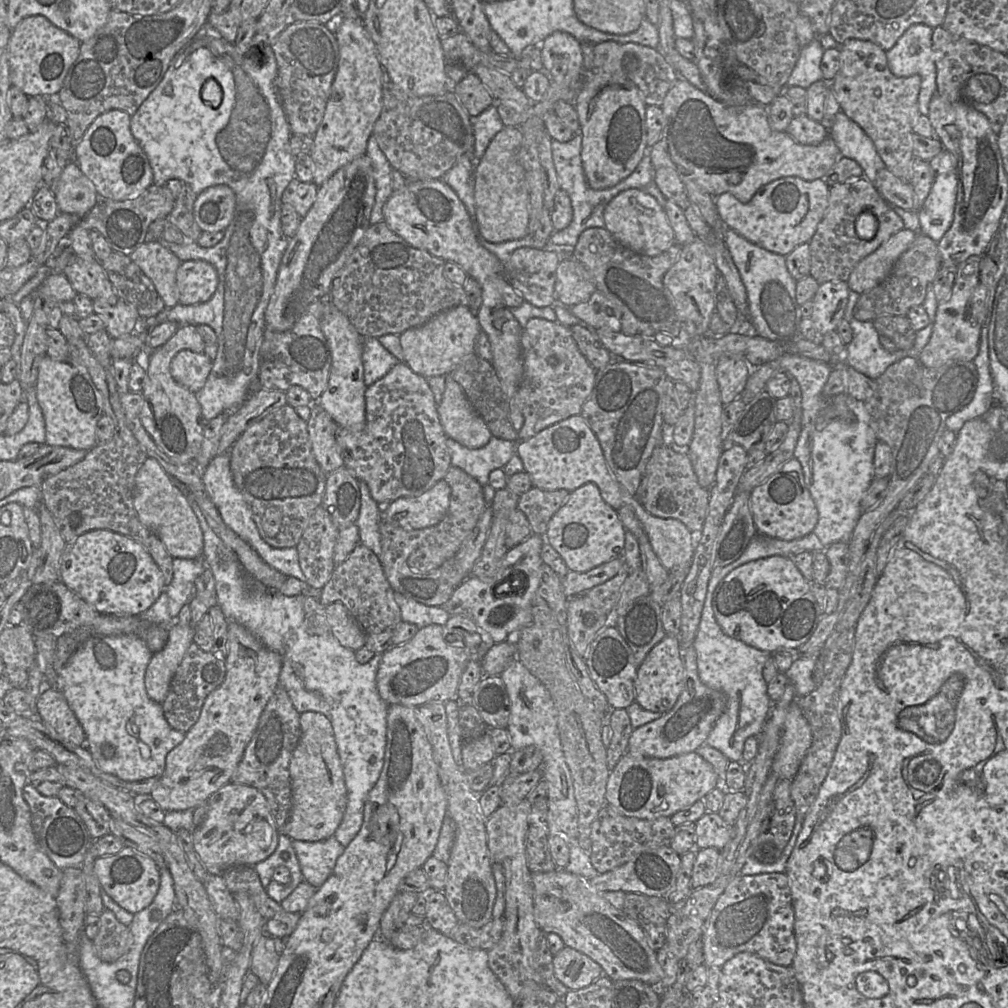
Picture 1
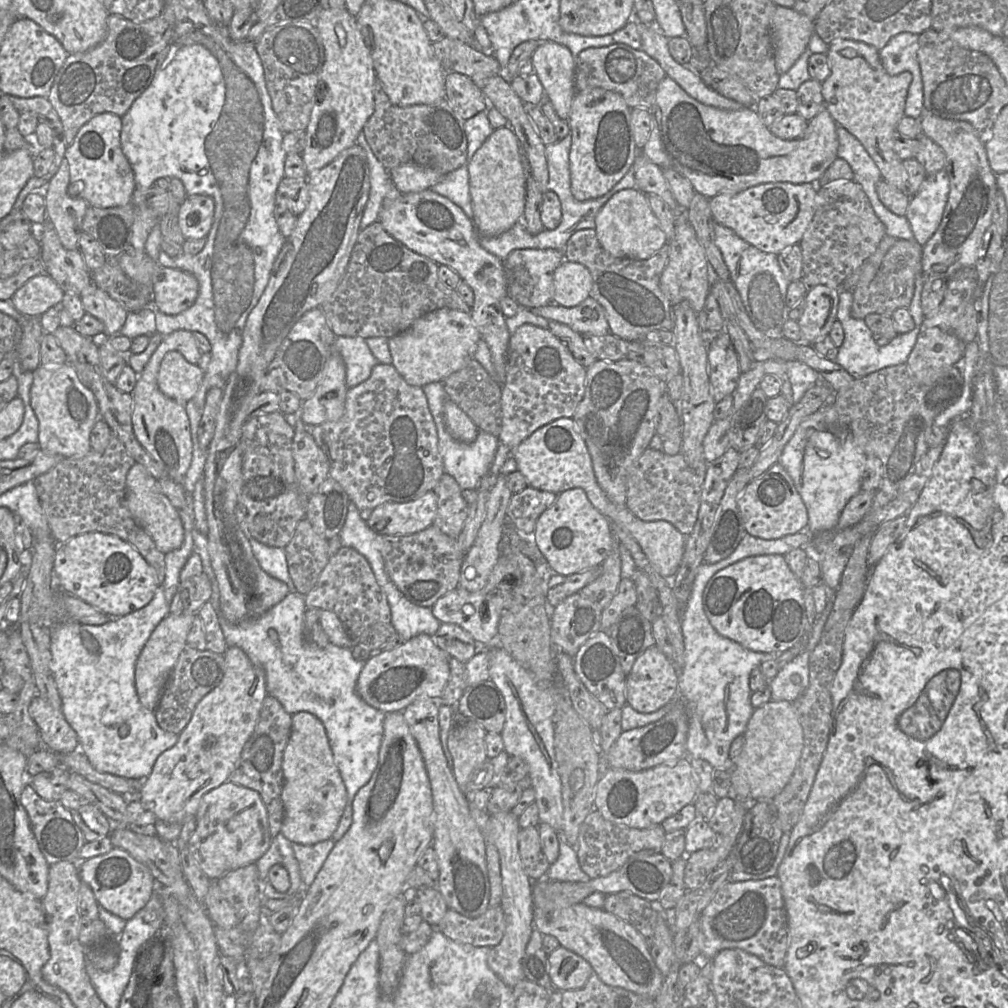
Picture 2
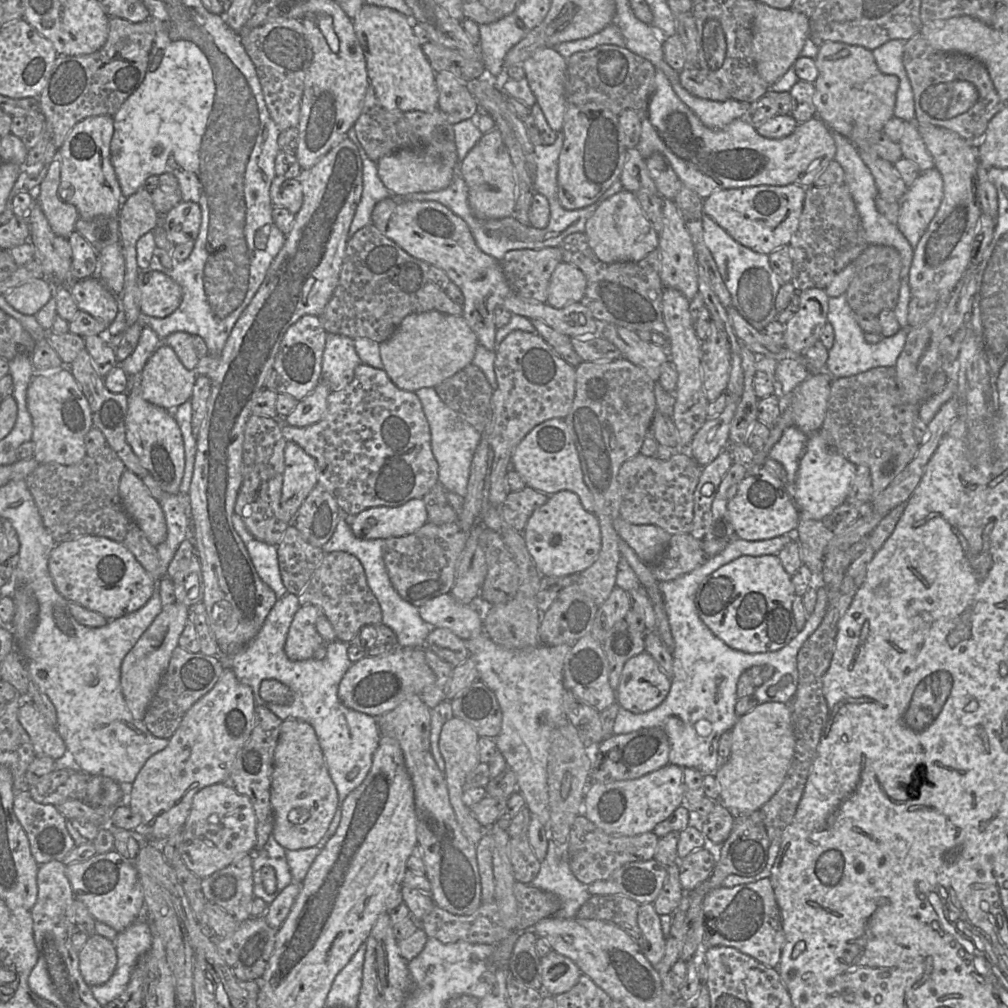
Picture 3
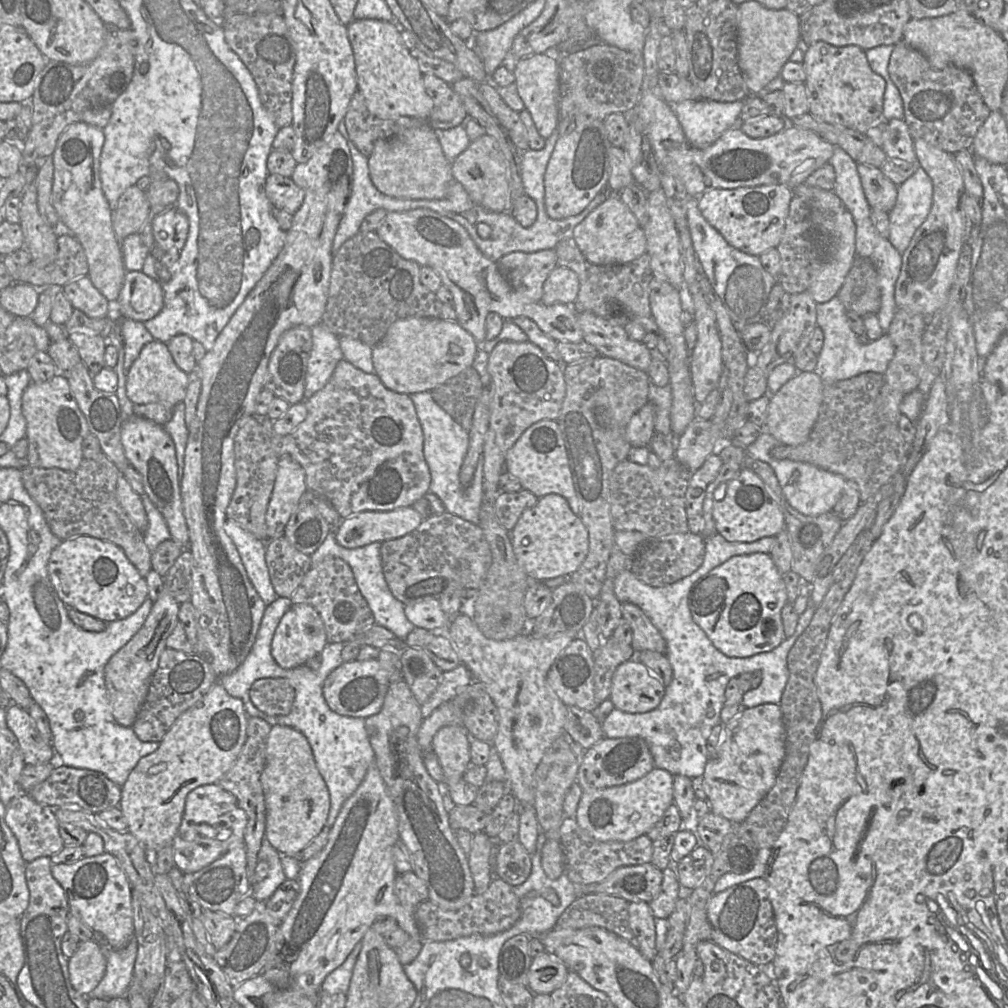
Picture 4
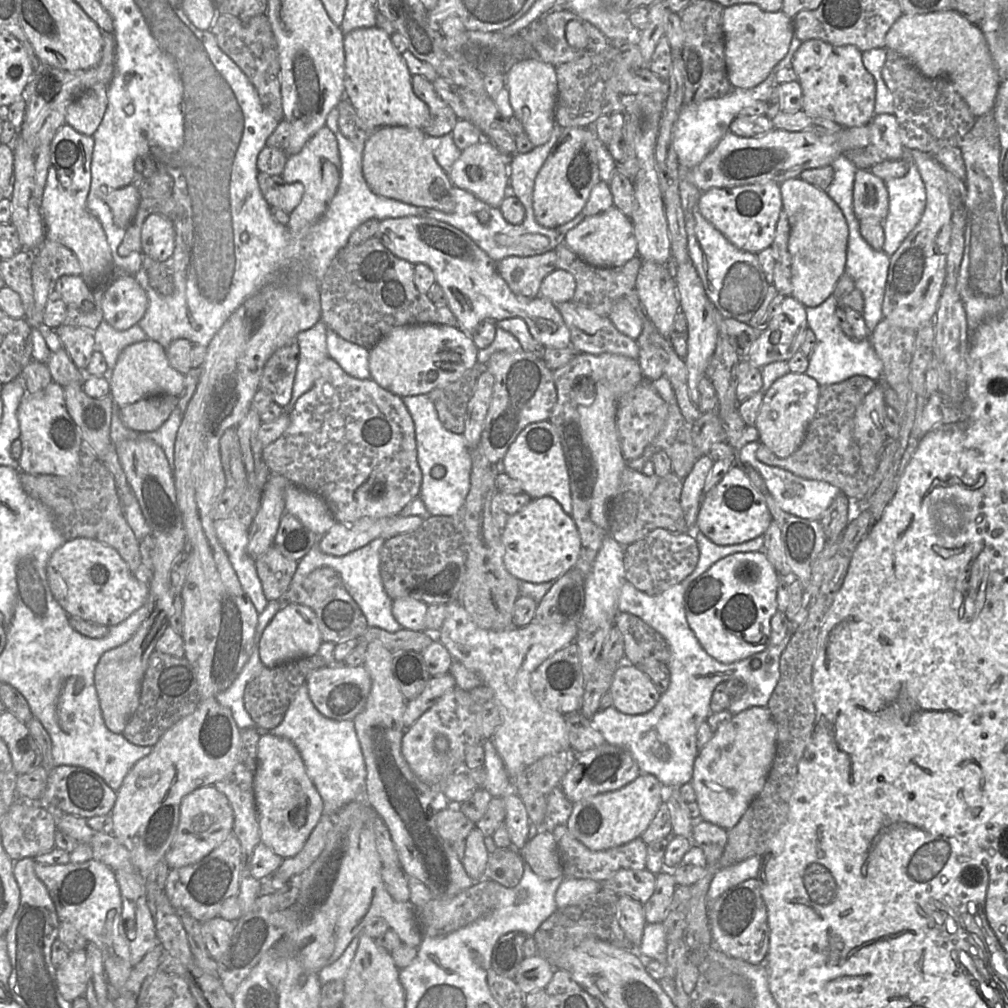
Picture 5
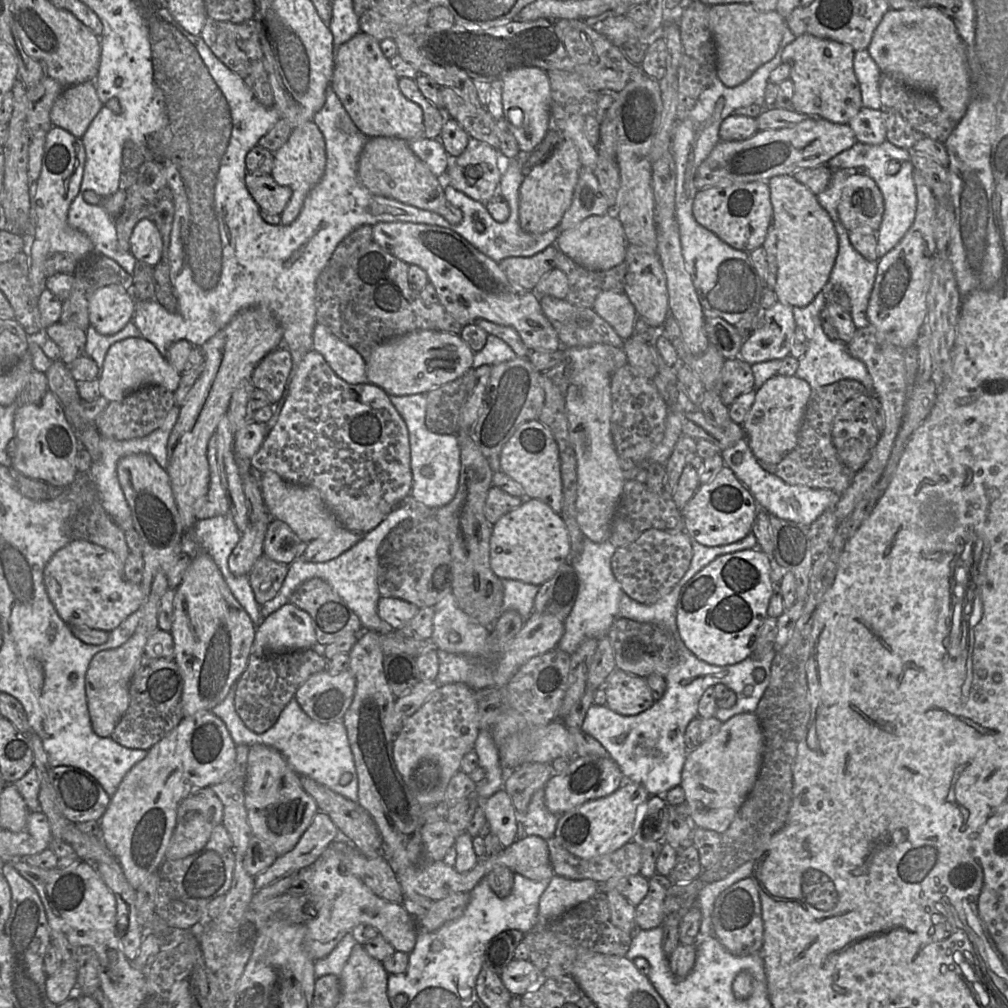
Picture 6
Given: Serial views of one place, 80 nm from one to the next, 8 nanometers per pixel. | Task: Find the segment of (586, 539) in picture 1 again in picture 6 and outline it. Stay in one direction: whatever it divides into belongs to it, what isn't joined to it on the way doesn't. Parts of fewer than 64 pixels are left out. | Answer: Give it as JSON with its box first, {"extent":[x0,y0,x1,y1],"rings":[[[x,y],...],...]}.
{"extent":[490,498,570,586],"rings":[[[525,498],[521,506],[493,525],[490,565],[502,580],[518,580],[540,586],[551,579],[562,564],[569,562],[570,557],[570,536],[563,518],[541,500]]]}

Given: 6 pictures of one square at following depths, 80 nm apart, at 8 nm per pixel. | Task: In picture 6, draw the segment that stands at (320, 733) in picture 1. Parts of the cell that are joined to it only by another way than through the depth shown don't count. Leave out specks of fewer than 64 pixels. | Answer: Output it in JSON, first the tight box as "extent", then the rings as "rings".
{"extent":[245,744,319,856],"rings":[[[256,744],[250,747],[245,783],[245,808],[253,836],[267,843],[277,856],[291,851],[319,812],[315,800],[305,792],[300,775],[276,749]]]}

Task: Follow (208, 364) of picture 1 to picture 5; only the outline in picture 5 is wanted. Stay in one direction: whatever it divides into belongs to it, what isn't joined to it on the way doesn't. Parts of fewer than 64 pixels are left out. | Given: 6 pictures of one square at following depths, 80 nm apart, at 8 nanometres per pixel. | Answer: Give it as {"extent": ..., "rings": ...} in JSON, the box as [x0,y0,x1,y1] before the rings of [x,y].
{"extent":[109,339,184,407],"rings":[[[147,339],[129,345],[121,351],[109,378],[109,395],[119,407],[157,395],[177,398],[183,388],[183,381],[184,375],[170,365],[166,348],[156,341]]]}

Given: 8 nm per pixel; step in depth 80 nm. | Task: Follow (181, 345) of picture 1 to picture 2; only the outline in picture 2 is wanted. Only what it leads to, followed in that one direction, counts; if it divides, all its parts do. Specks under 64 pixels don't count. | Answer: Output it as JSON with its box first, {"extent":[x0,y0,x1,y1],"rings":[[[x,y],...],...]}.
{"extent":[130,330,202,483],"rings":[[[176,330],[164,336],[145,365],[138,374],[137,383],[130,393],[133,399],[132,426],[133,432],[142,445],[165,471],[167,476],[175,482],[182,483],[193,457],[192,437],[189,417],[185,404],[166,396],[158,386],[157,375],[161,361],[169,351],[178,351],[191,364],[197,364],[202,357],[194,337],[189,330]]]}

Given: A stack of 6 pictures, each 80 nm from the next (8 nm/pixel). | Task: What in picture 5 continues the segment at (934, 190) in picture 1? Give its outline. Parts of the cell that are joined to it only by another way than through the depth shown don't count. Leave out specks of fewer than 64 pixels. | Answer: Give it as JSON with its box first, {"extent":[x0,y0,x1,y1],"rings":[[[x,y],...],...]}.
{"extent":[881,163,926,256],"rings":[[[910,163],[909,170],[904,177],[886,180],[885,185],[889,194],[889,208],[883,220],[885,241],[881,250],[891,256],[920,221],[926,206],[926,190],[914,163]]]}

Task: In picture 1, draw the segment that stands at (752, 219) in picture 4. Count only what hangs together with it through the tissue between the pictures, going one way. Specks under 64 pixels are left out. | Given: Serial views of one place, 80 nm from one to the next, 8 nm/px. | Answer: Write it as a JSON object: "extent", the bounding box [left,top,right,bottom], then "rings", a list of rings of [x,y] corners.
{"extent":[714,176,830,256],"rings":[[[787,176],[761,187],[747,203],[742,203],[730,193],[714,199],[725,227],[765,250],[787,256],[797,246],[808,243],[815,234],[828,206],[829,189],[830,184],[824,178],[807,181]]]}

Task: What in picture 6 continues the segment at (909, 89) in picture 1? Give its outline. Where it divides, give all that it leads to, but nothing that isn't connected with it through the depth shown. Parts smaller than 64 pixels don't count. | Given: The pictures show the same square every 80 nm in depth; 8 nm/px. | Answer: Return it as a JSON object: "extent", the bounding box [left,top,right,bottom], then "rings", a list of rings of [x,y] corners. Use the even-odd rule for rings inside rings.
{"extent":[782,35,884,232],"rings":[[[801,35],[786,45],[782,64],[790,66],[789,79],[794,84],[792,110],[834,124],[848,124],[863,108],[859,82],[854,72],[854,49],[845,44]],[[852,174],[844,182],[837,207],[840,222],[848,232],[857,228],[870,228],[875,232],[880,227],[884,212],[883,195],[875,181],[866,174]]]}

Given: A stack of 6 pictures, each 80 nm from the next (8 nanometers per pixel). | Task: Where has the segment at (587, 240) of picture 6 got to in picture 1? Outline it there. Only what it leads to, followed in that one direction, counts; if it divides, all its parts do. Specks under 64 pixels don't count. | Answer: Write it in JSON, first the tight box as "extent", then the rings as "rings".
{"extent":[604,189,674,256],"rings":[[[627,189],[616,195],[604,209],[605,229],[620,244],[642,255],[657,256],[674,242],[674,232],[657,200],[643,189]]]}

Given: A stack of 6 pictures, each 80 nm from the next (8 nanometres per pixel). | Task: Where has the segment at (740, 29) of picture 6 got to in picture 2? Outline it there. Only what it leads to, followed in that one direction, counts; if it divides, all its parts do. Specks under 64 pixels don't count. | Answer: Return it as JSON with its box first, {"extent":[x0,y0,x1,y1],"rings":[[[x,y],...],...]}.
{"extent":[771,6,814,75],"rings":[[[776,6],[771,18],[774,59],[779,75],[785,74],[807,49],[814,24],[793,8]]]}

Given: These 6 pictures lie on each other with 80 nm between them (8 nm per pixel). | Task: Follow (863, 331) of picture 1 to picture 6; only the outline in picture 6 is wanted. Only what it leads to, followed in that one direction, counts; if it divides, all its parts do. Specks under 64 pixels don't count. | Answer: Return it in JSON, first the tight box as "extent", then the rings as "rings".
{"extent":[793,292,872,391],"rings":[[[820,292],[809,305],[793,307],[795,322],[801,328],[808,343],[806,352],[798,358],[799,366],[795,376],[808,382],[812,390],[841,380],[855,380],[862,383],[869,391],[872,391],[872,378],[865,364],[851,356],[846,343],[833,341],[825,334],[821,321],[821,312],[825,304],[825,297]]]}

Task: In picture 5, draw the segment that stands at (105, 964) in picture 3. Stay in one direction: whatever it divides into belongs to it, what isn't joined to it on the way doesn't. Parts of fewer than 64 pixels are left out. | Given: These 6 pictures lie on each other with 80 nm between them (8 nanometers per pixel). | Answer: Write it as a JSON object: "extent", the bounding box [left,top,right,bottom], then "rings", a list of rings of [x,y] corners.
{"extent":[56,950,90,1002],"rings":[[[85,950],[70,954],[63,966],[57,969],[56,980],[62,996],[69,1002],[83,997],[87,988],[90,971]]]}

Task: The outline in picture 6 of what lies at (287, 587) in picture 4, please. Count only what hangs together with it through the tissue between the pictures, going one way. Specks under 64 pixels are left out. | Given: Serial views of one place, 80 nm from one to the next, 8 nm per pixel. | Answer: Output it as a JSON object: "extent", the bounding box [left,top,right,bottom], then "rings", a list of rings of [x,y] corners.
{"extent":[248,554,287,604],"rings":[[[263,554],[256,560],[248,578],[258,604],[265,604],[277,595],[287,572],[287,564],[271,560]]]}

